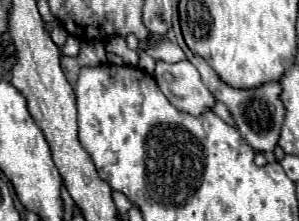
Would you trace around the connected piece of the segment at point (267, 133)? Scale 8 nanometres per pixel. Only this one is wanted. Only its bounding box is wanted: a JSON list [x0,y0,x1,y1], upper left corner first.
[191,55,283,151]

